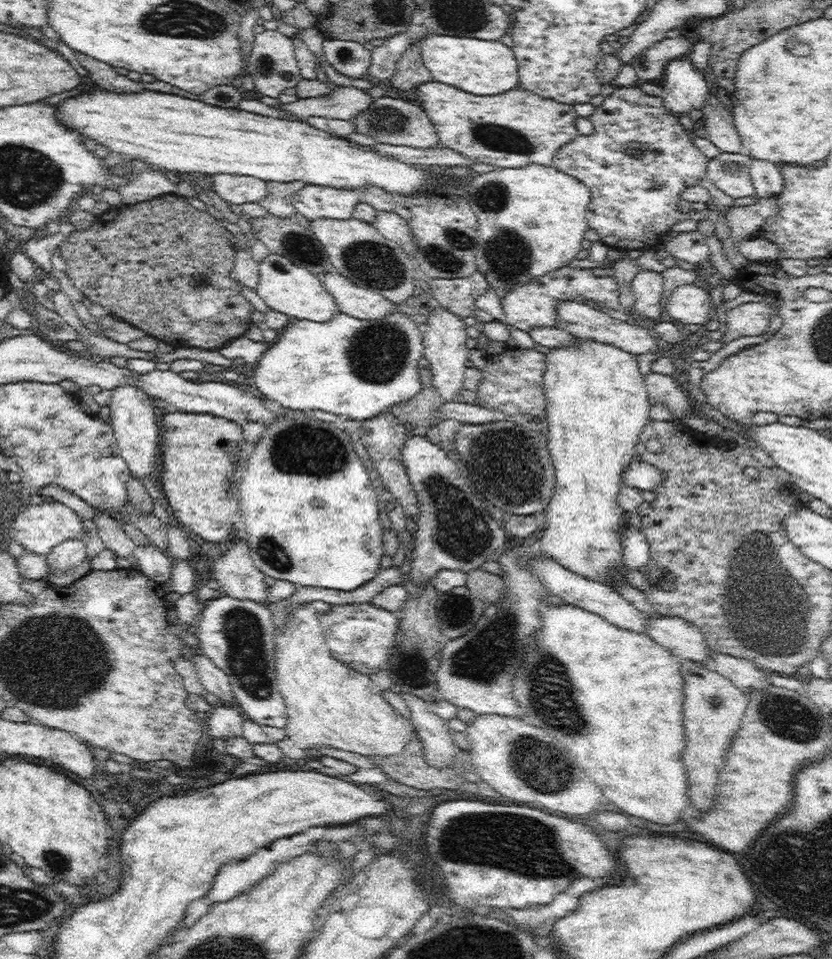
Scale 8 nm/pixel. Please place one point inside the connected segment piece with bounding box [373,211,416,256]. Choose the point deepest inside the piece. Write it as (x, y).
(392, 226)

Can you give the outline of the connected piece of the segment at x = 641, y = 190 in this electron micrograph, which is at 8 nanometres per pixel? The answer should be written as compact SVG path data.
M617 86L614 91L608 95L602 105L597 106L594 112L588 118L592 125L594 125L594 133L590 136L582 136L579 134L572 141L568 141L566 145L561 146L558 150L557 155L552 159L552 165L556 169L561 170L563 173L569 174L570 176L577 178L578 181L584 183L588 189L590 189L590 202L587 208L587 221L589 228L593 228L599 234L599 240L606 243L610 248L621 249L621 250L634 250L634 249L648 249L654 248L659 243L661 243L662 238L665 233L674 226L678 224L681 220L711 220L715 226L715 234L717 238L722 240L723 250L726 253L729 262L732 263L737 268L742 268L744 265L748 264L747 258L734 247L734 241L731 237L731 230L727 223L727 217L724 217L719 212L708 212L708 210L703 211L688 211L684 213L678 209L678 201L680 199L680 194L684 192L685 188L696 186L701 180L706 179L706 166L710 159L706 157L699 149L694 146L693 141L688 137L687 130L685 130L679 122L679 118L674 115L674 113L668 111L664 107L664 99L662 96L650 96L647 95L642 89L637 86L634 87L620 87Z

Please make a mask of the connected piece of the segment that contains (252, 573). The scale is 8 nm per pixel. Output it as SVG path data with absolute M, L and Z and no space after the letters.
M238 536L233 537L230 540L228 550L214 560L209 577L218 582L226 595L237 600L252 600L257 604L266 606L270 601L267 599L268 586L264 583L264 573L256 568L254 561L251 559L247 541L244 538L238 538Z

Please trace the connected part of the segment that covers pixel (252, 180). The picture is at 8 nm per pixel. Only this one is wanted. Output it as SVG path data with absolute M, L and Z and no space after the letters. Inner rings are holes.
M218 173L211 175L211 185L220 198L230 204L260 202L267 193L268 182L254 176Z

